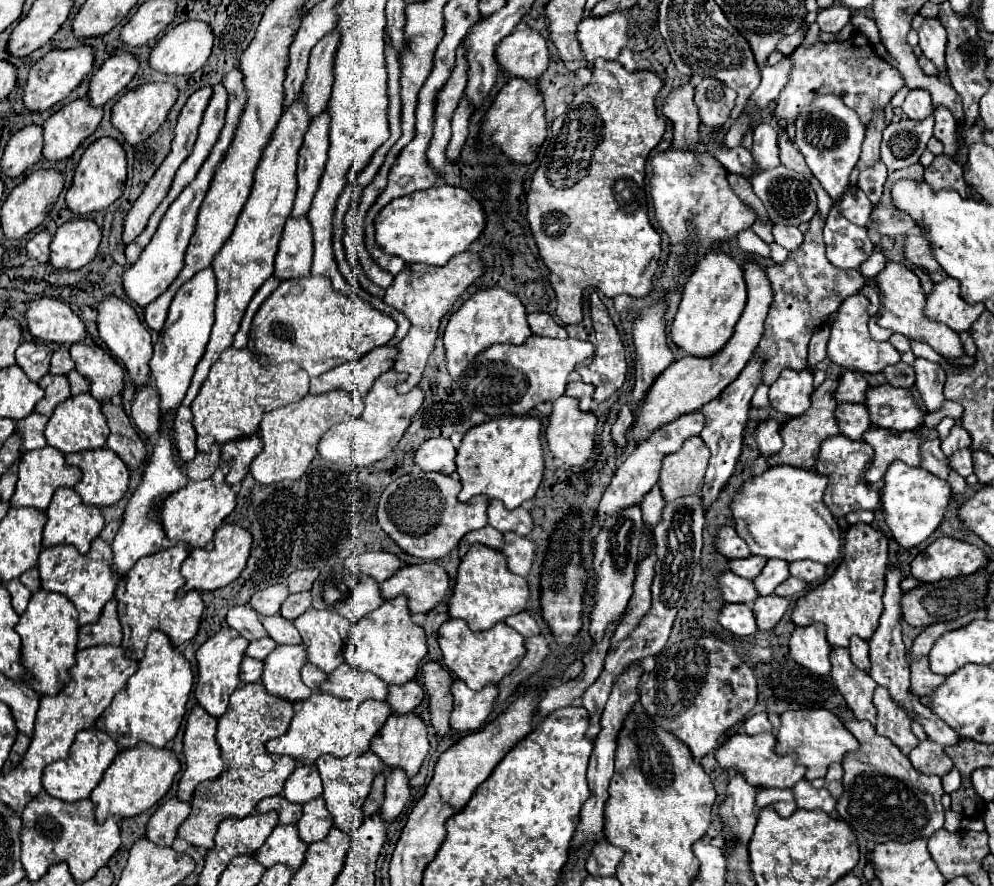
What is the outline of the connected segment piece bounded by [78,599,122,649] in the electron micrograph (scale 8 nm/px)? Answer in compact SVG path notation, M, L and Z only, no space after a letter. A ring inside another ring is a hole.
M110 599L94 625L90 623L78 629L78 649L94 645L120 645L120 643L122 643L122 627L118 623L116 599Z

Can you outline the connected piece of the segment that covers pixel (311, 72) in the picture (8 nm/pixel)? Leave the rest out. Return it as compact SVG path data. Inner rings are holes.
M336 29L324 35L312 49L308 63L308 77L302 85L302 95L310 117L322 113L330 101L330 91L334 85L334 51L338 49Z

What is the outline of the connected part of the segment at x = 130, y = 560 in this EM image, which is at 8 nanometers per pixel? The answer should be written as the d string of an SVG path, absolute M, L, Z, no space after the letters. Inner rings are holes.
M160 435L156 445L154 445L154 453L150 457L150 463L144 471L144 477L136 489L136 493L132 495L132 499L128 501L126 505L126 511L124 511L124 521L114 537L114 543L112 543L112 553L114 553L114 567L116 567L116 573L120 577L124 577L132 565L144 557L144 555L150 555L150 553L156 553L162 549L162 541L166 537L164 529L160 523L156 523L154 519L148 517L148 511L150 507L160 501L162 497L168 497L172 493L176 493L178 489L182 489L184 485L188 483L188 477L182 473L182 469L176 465L174 461L174 453L172 453L172 445L170 445L170 439L168 435Z

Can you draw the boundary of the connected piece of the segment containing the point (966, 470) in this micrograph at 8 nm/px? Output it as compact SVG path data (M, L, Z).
M962 449L950 457L950 465L954 471L958 471L962 477L968 477L974 473L974 463L972 463L972 449Z

